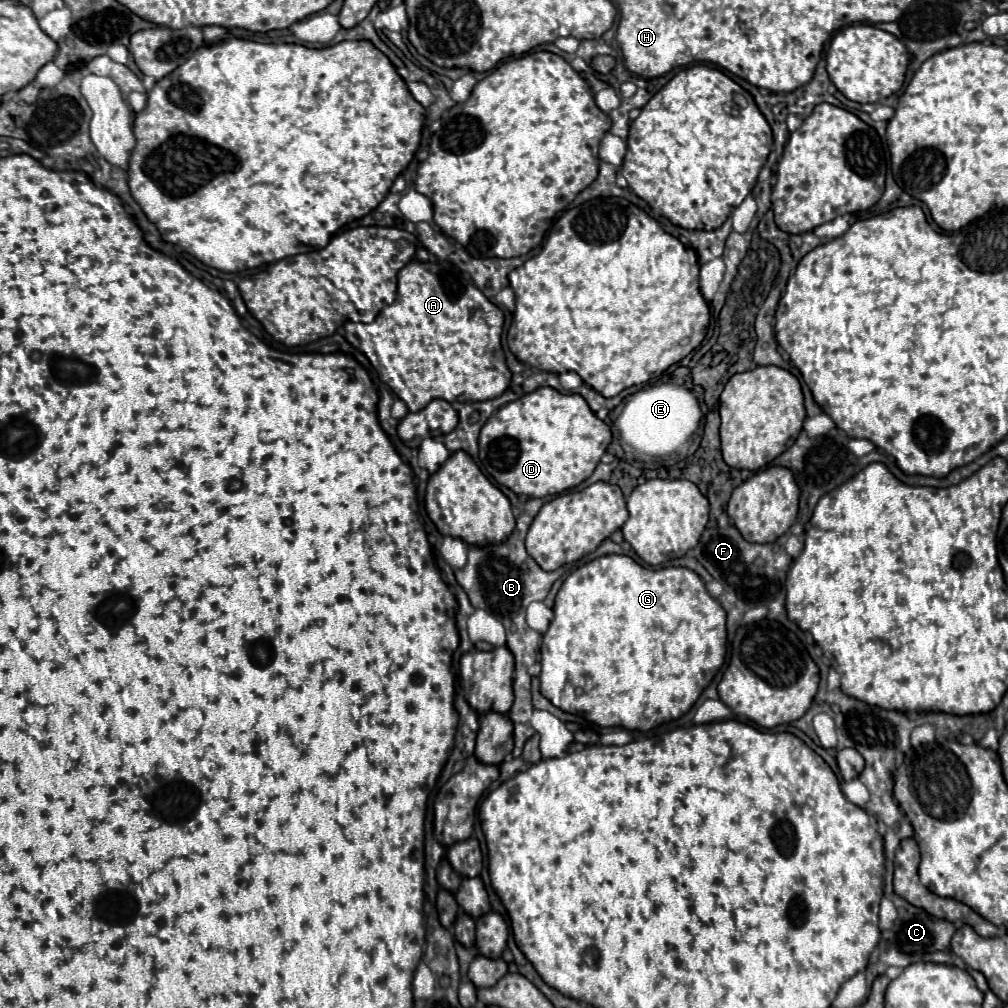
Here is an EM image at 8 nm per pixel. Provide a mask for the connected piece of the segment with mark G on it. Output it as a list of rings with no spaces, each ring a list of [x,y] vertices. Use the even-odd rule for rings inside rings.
[[[610,554],[610,556],[602,556],[596,558],[588,564],[584,564],[582,568],[578,568],[576,572],[572,572],[560,592],[556,594],[556,604],[554,604],[554,620],[548,628],[548,632],[544,634],[542,640],[542,650],[540,650],[540,664],[542,664],[542,672],[540,672],[540,692],[560,710],[570,712],[570,714],[578,714],[598,726],[620,726],[626,730],[652,730],[664,722],[670,720],[678,720],[680,716],[684,716],[694,702],[698,700],[698,696],[704,692],[704,688],[710,684],[710,680],[714,678],[716,670],[722,668],[726,658],[726,612],[720,606],[720,602],[716,598],[712,598],[704,586],[704,582],[700,580],[700,576],[688,568],[660,568],[660,570],[650,570],[640,566],[638,562],[634,562],[628,556],[618,556],[618,554]]]

